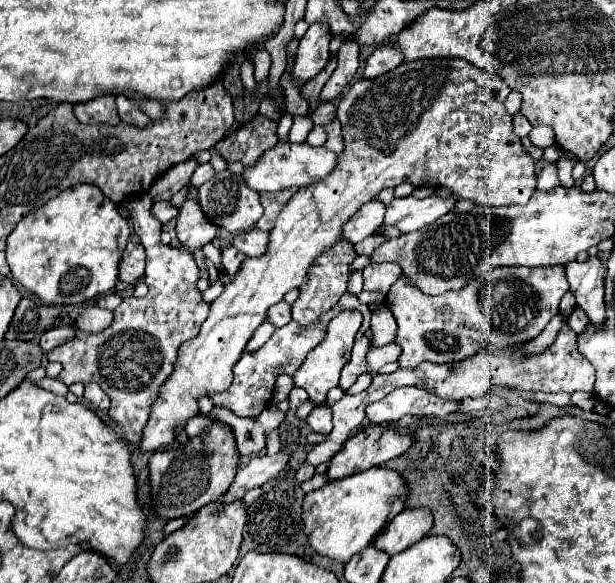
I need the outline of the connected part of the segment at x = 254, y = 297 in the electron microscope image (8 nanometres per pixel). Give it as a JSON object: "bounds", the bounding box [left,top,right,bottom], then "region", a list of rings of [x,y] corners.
{"bounds":[140,58,536,454],"region":[[[434,58],[404,62],[398,68],[374,78],[358,80],[340,98],[336,116],[342,124],[344,152],[336,156],[336,168],[316,184],[300,188],[280,210],[276,226],[270,230],[268,248],[258,258],[246,258],[240,270],[230,278],[224,292],[210,304],[210,314],[204,320],[196,338],[184,342],[178,348],[178,360],[174,372],[162,384],[158,398],[152,404],[150,418],[144,426],[140,440],[140,454],[172,448],[178,430],[186,422],[200,414],[200,396],[220,394],[232,384],[232,368],[240,360],[246,342],[254,330],[266,320],[266,312],[272,304],[278,304],[286,292],[300,288],[308,280],[316,258],[342,240],[344,224],[358,212],[362,204],[374,200],[382,190],[396,188],[400,184],[412,184],[416,188],[450,188],[458,198],[468,198],[480,206],[506,206],[524,204],[536,190],[534,158],[526,154],[520,138],[512,132],[512,116],[504,108],[504,100],[510,94],[506,82],[480,66],[472,66],[464,58]]]}

